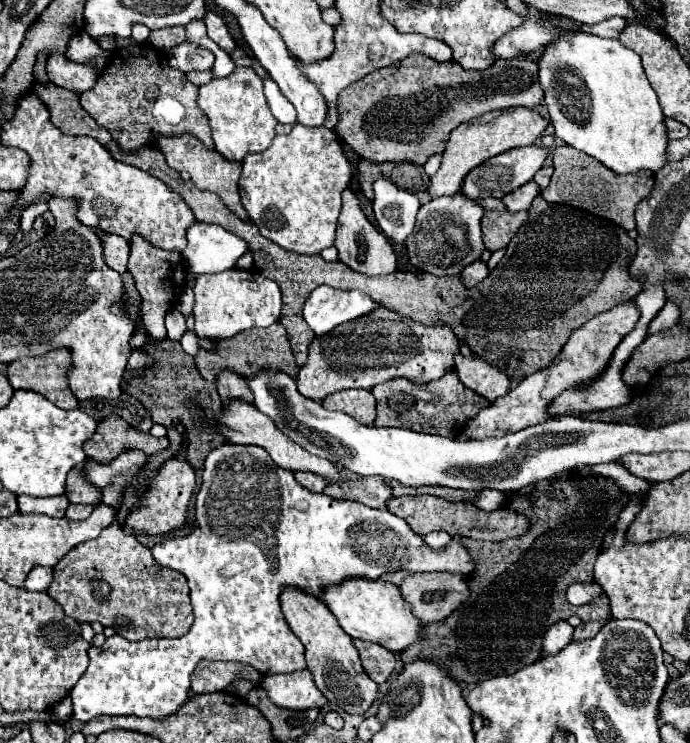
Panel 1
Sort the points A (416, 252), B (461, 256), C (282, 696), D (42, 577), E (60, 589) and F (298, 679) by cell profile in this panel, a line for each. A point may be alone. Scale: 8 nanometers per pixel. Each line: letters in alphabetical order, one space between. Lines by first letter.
A B
C F
D
E

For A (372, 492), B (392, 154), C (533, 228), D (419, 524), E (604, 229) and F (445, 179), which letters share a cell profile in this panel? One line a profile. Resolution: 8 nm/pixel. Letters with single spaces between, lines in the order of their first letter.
A
B
C E
D
F

